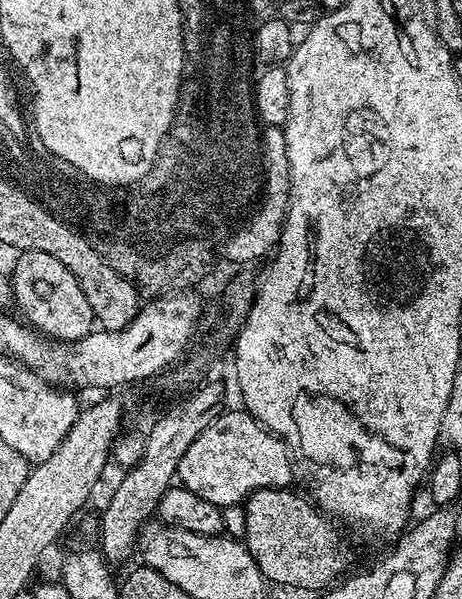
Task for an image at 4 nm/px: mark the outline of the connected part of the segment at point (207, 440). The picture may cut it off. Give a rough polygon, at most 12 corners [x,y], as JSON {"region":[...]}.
{"region":[[222,412],[187,447],[180,488],[222,507],[294,484],[290,446]]}

